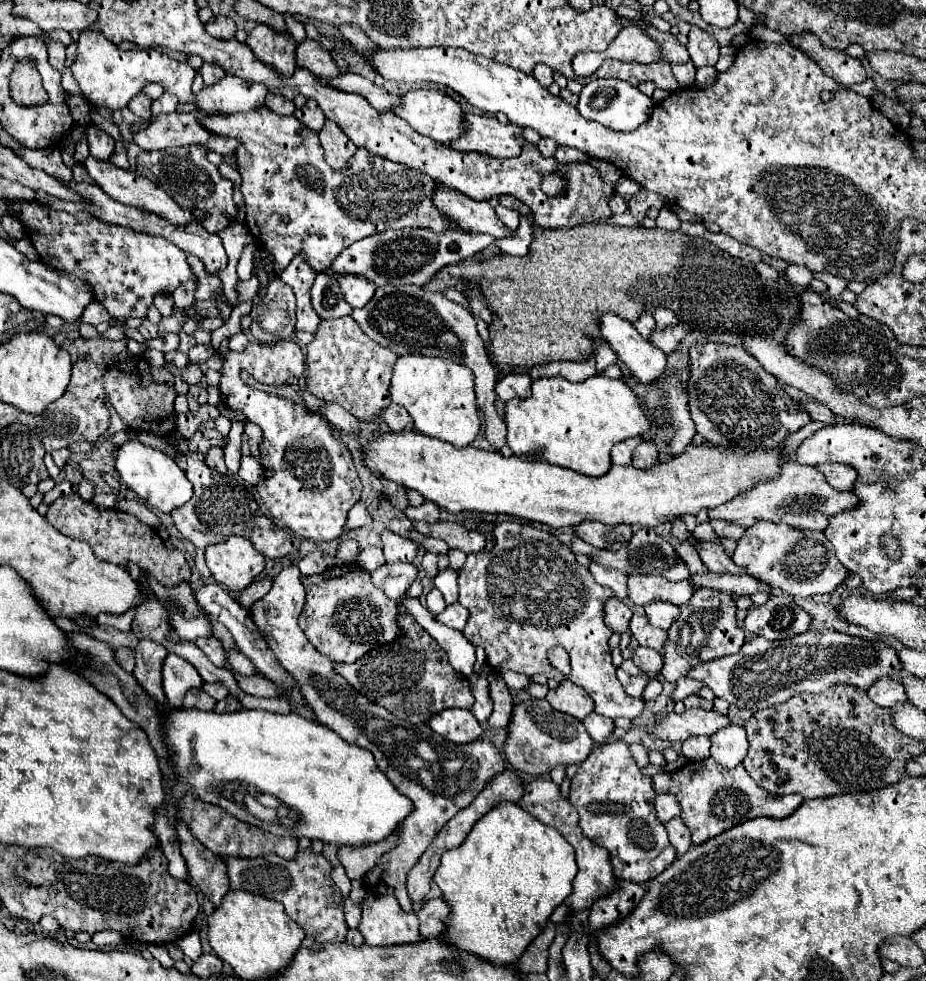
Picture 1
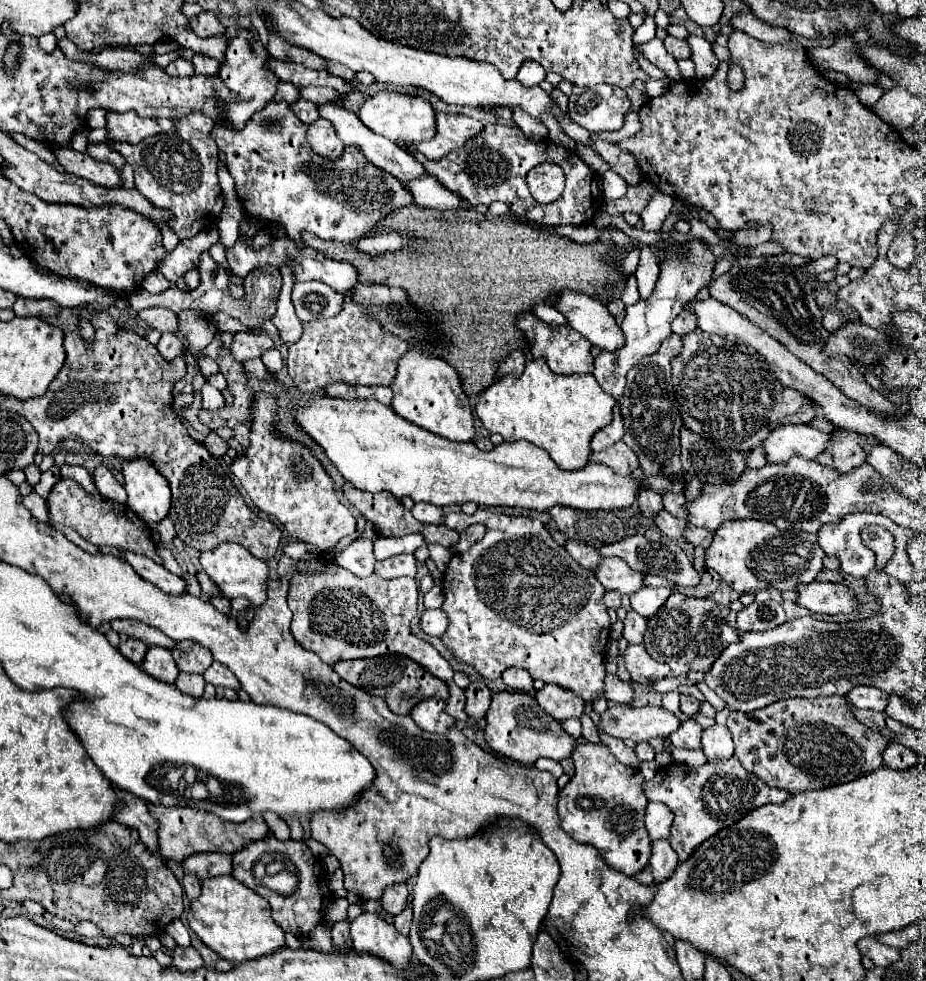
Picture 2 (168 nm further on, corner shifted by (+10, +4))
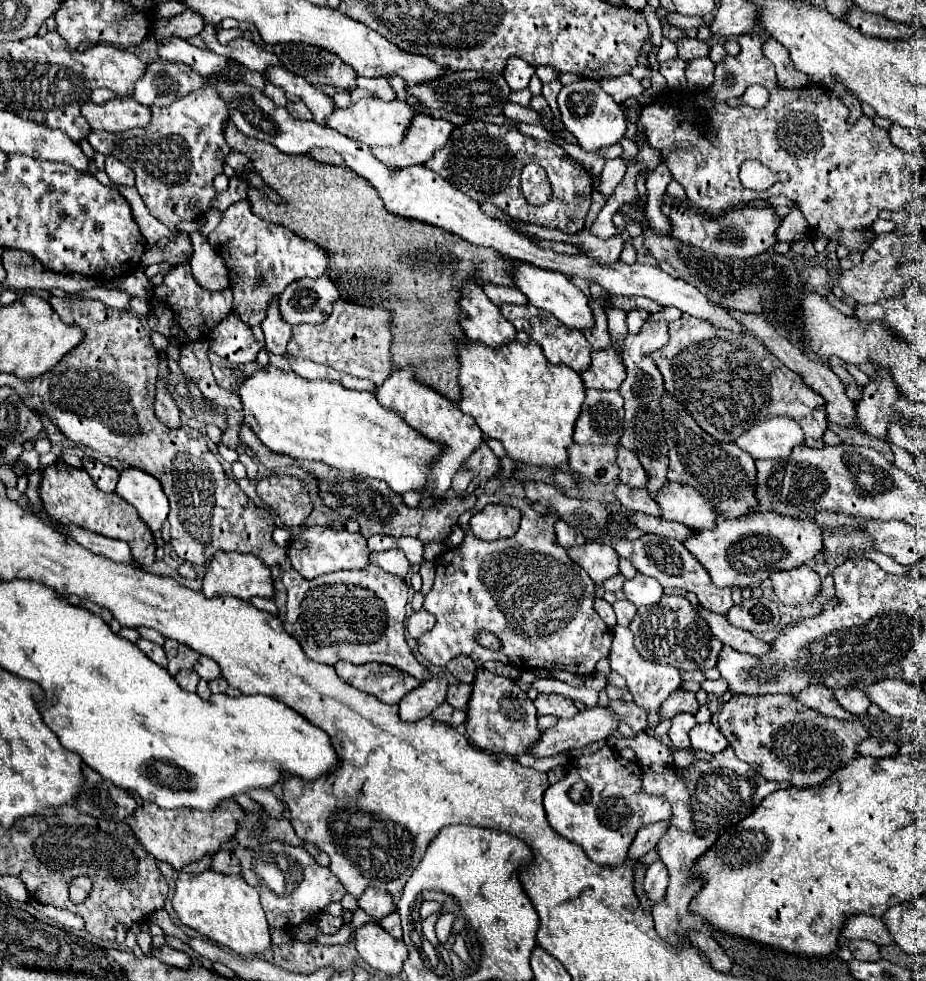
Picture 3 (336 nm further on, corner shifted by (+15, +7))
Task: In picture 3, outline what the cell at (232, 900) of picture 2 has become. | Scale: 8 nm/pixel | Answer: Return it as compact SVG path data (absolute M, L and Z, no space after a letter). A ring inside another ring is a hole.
M204 870L202 874L180 872L172 906L184 926L200 932L212 942L228 946L238 956L262 954L270 946L270 926L264 918L258 892L248 886L242 876L226 876L214 870Z

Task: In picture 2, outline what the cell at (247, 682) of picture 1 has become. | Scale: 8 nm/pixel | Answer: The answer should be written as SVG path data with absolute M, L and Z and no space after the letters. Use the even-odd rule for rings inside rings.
M213 661L213 665L203 673L203 677L205 677L207 683L211 683L215 687L229 687L229 689L235 689L235 691L241 689L241 683L237 681L237 677L217 661Z

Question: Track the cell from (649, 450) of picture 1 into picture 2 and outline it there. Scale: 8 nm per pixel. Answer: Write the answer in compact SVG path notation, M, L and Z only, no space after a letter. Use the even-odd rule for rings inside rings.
M617 441L611 449L605 449L601 453L591 453L589 461L597 461L597 463L605 463L609 465L615 473L621 475L631 475L635 469L639 469L639 461L637 455L629 449L629 445L625 445L623 441Z

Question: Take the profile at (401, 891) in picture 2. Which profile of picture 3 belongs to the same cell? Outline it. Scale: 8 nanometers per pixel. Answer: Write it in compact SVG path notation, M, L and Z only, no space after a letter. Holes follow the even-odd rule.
M368 888L368 890L360 896L358 906L360 906L368 916L372 916L374 920L382 920L384 916L388 916L390 912L396 910L392 894L384 892L384 890L378 890L378 888Z

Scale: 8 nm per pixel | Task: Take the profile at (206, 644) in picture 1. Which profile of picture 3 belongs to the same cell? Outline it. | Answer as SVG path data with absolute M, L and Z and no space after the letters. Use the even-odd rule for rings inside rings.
M166 640L164 650L166 650L166 658L168 658L170 676L174 676L180 670L190 670L194 666L194 662L198 660L198 654L192 648L188 648L176 640Z

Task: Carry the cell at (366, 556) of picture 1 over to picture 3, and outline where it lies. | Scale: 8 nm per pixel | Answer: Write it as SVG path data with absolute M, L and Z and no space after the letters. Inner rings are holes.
M330 526L304 528L288 548L288 558L290 558L292 568L308 580L334 572L334 570L364 568L368 564L368 556L370 556L370 550L368 550L362 534L358 534L358 532L352 534L348 530L334 530Z

